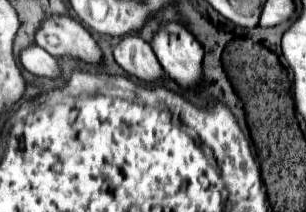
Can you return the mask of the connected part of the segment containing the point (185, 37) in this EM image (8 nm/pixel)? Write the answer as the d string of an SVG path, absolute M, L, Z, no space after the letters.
M167 20L167 28L155 32L151 48L163 70L181 86L195 86L201 78L203 46L179 22Z

